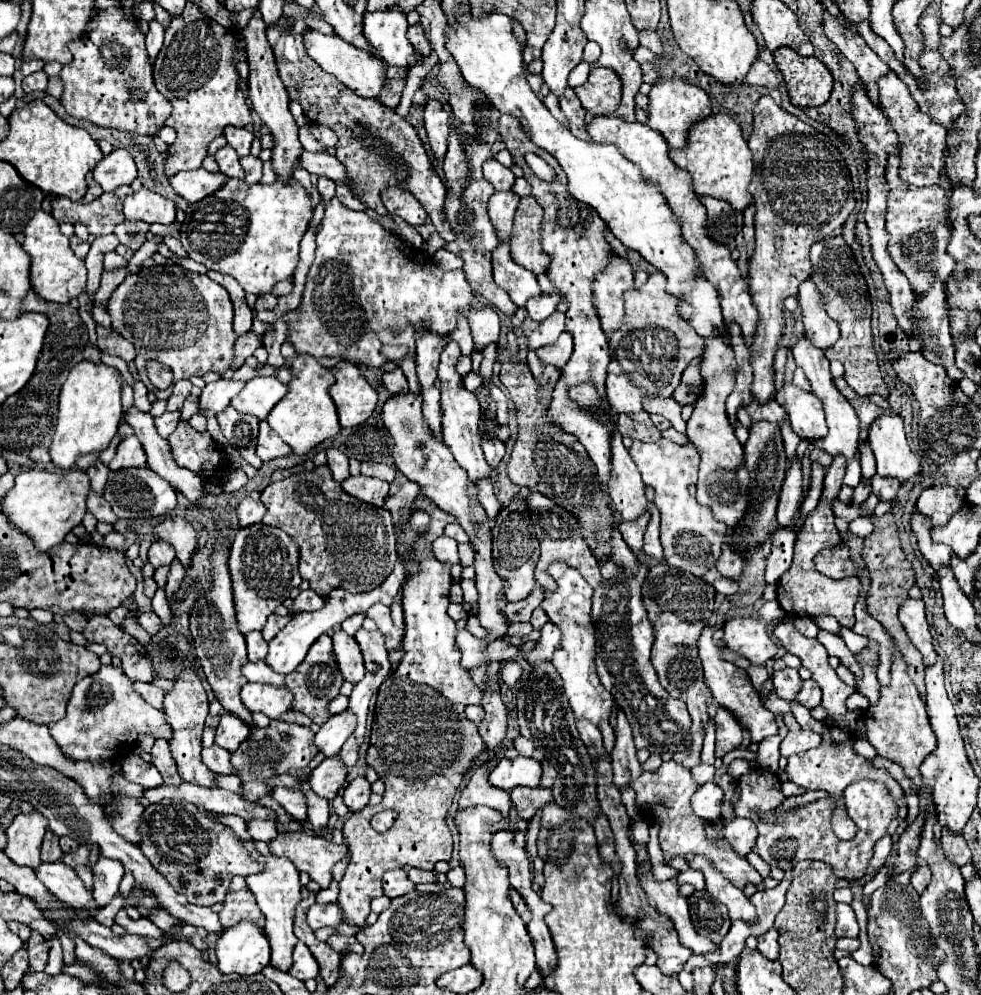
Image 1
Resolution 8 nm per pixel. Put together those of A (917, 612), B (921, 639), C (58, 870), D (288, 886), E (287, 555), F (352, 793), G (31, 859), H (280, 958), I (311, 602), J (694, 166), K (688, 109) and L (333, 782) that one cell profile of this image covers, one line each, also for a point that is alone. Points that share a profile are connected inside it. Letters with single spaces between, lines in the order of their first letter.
A B
C
D H
E
F
G
I
J
K
L

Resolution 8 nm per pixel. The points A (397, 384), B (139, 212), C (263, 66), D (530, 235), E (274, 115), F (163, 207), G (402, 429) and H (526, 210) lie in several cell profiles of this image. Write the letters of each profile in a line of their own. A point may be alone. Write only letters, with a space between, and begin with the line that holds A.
A
B F
C E
D H
G

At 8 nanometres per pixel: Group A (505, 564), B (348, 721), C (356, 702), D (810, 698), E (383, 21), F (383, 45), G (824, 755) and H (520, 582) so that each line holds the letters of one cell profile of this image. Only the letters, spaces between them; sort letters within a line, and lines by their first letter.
A H
B
C
D
E F
G

